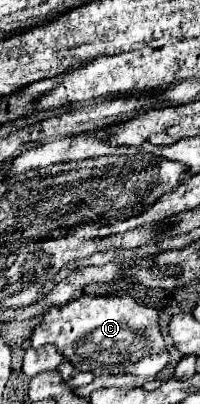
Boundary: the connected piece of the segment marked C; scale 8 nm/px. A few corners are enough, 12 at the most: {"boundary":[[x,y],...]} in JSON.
{"boundary":[[132,296],[48,310],[32,346],[82,372],[156,376],[160,312]]}

